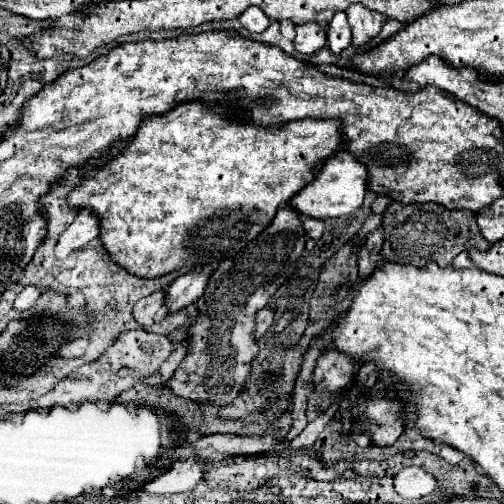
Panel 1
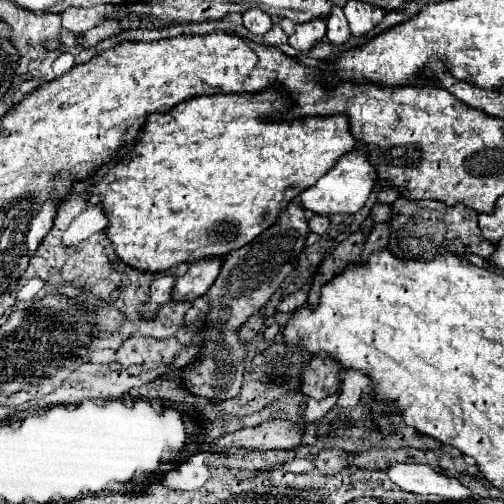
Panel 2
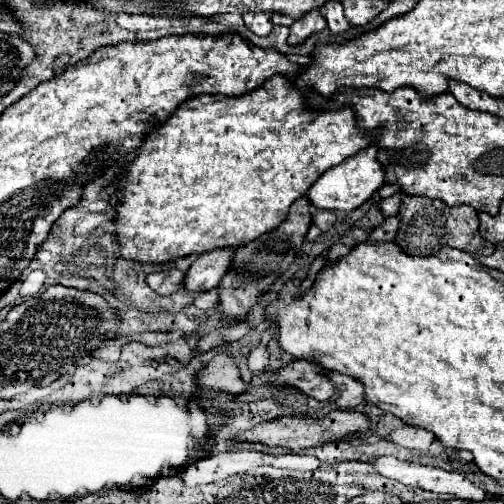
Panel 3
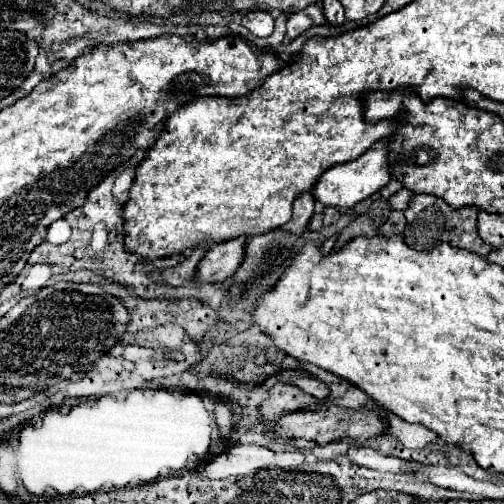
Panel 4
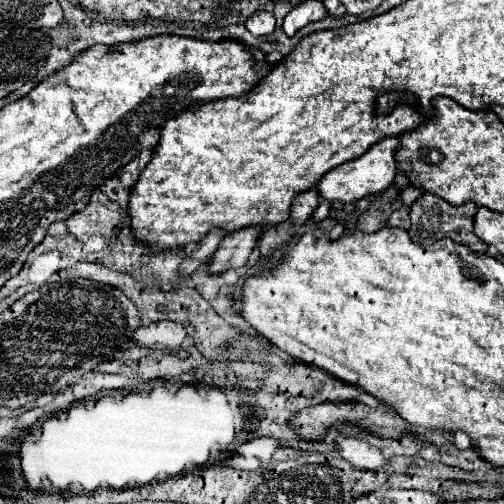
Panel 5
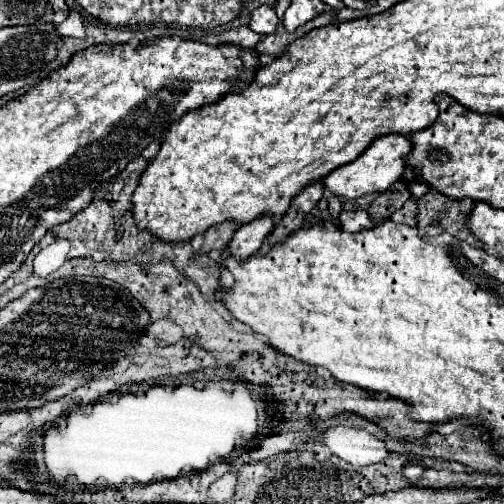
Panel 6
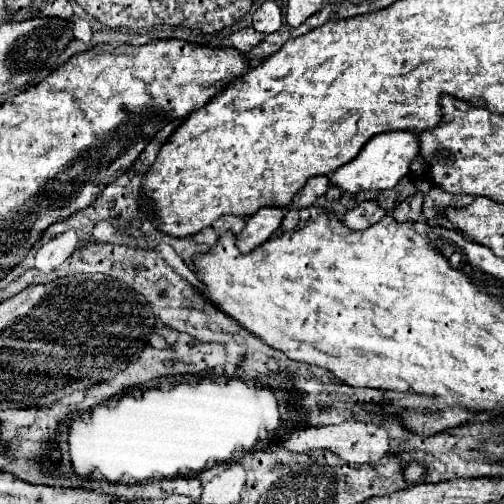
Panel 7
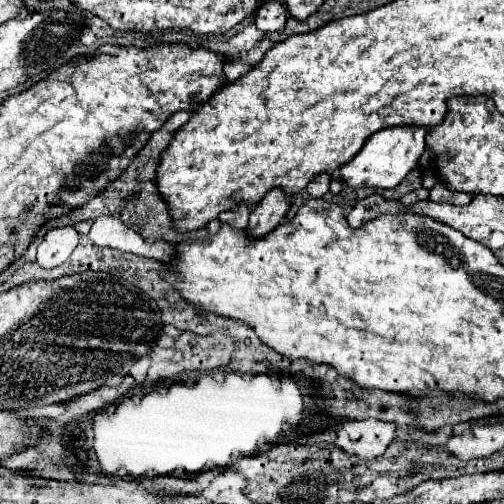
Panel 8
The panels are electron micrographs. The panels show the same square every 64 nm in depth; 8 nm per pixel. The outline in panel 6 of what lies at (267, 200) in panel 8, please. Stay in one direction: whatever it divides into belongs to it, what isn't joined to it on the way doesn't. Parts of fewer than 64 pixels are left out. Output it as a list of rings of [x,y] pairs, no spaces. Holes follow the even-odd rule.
[[[262,214],[256,220],[242,224],[232,240],[228,242],[228,250],[238,258],[244,260],[258,252],[266,240],[266,236],[274,230],[274,216],[272,214]]]

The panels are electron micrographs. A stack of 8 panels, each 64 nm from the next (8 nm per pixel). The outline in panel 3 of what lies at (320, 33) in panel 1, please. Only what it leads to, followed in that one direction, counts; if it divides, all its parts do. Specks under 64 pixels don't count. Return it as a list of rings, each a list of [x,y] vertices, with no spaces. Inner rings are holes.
[[[308,12],[308,16],[302,16],[300,20],[294,20],[294,24],[290,26],[290,36],[288,36],[288,44],[300,44],[302,40],[306,40],[310,34],[320,32],[326,28],[326,20],[320,12]]]

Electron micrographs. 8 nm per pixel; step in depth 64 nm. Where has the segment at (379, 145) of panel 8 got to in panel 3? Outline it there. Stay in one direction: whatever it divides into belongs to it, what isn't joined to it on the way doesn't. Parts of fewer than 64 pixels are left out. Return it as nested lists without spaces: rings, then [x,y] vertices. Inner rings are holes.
[[[370,144],[356,156],[346,158],[342,164],[324,172],[324,176],[320,176],[320,180],[316,180],[316,184],[308,190],[308,200],[322,210],[350,212],[350,210],[358,208],[362,202],[366,202],[380,186],[384,186],[384,174],[386,172],[384,172],[382,164],[378,162],[378,146]]]

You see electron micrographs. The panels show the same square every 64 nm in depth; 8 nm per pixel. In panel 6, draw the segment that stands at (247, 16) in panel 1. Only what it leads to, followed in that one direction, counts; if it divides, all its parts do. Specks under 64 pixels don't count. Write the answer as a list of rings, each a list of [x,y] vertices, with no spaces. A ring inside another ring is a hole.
[[[262,4],[260,8],[256,8],[252,12],[252,20],[250,20],[250,28],[256,32],[256,34],[262,34],[262,36],[268,36],[276,30],[278,26],[278,16],[276,16],[276,10],[274,6],[268,6],[268,4]]]

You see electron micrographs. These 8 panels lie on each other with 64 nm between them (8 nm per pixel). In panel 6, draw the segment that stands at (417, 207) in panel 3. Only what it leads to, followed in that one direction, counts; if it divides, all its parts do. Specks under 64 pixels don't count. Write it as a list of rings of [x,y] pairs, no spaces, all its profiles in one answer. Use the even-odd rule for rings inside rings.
[[[428,190],[418,200],[418,228],[420,236],[438,236],[442,232],[448,232],[460,240],[470,242],[472,246],[480,246],[470,230],[466,228],[466,218],[472,210],[474,202],[470,198],[452,200],[436,190]]]

